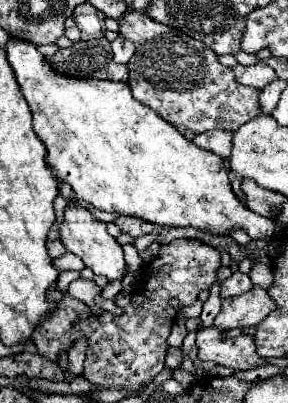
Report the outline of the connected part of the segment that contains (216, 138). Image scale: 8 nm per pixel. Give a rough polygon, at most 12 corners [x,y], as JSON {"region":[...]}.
{"region":[[213,129],[193,143],[221,159],[231,155],[231,131]]}

